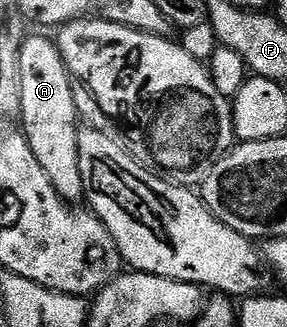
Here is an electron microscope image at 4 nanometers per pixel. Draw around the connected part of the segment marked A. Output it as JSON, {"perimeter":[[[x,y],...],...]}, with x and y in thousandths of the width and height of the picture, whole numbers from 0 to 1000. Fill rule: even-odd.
{"perimeter":[[[98,110],[70,144],[66,211],[73,404],[206,599],[237,621],[286,618],[296,593],[268,486],[268,413],[282,361],[254,291],[247,232],[213,180],[202,135],[181,116],[174,125],[164,113]]]}

